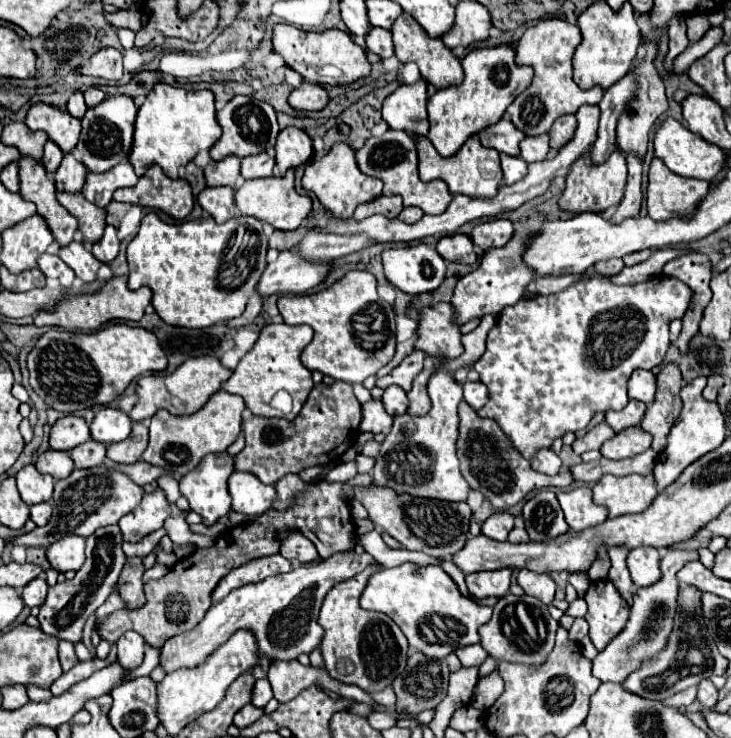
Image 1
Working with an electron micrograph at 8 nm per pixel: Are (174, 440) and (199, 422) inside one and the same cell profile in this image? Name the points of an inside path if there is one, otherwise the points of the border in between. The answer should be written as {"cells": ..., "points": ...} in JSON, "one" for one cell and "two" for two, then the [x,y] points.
{"cells":"one","points":[[189,426]]}

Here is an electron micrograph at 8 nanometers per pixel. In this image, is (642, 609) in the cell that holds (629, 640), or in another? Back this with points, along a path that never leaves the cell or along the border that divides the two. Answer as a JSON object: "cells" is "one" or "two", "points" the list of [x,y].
{"cells":"one","points":[[638,625]]}

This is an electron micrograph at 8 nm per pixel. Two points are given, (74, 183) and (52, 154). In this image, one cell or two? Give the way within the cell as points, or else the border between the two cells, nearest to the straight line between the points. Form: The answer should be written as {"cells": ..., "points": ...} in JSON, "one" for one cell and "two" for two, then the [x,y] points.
{"cells":"two","points":[[53,176],[54,173],[57,171],[57,168],[59,168],[59,166],[61,165],[64,155]]}

